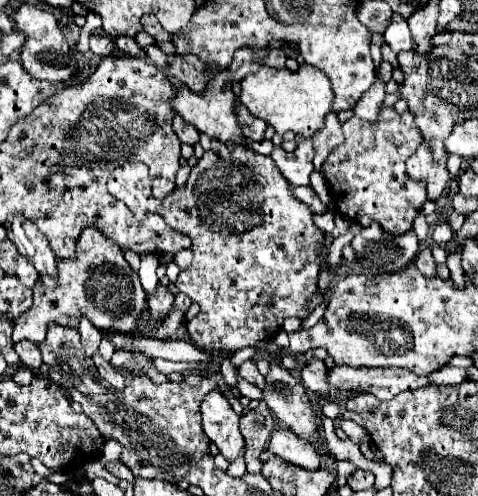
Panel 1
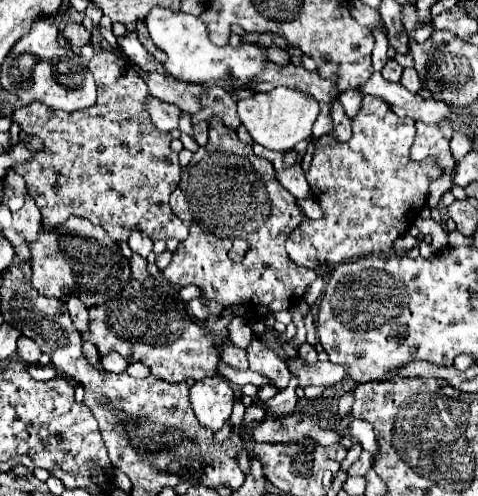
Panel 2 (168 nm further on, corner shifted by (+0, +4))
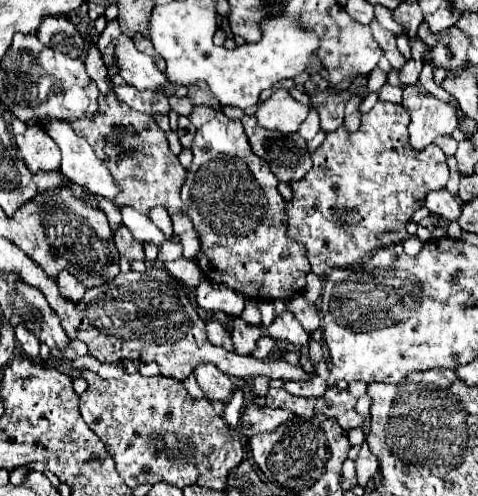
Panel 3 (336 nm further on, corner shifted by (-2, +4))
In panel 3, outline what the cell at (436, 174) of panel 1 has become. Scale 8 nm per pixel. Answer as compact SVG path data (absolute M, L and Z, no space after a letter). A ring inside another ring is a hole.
M418 85L404 89L402 105L410 115L410 143L416 149L424 149L440 135L452 135L458 125L456 105L436 99Z

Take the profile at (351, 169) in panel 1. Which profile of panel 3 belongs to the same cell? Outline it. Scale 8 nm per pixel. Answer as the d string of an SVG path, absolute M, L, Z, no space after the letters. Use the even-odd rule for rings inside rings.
M378 101L370 113L366 113L362 117L362 125L356 133L346 131L344 127L338 127L336 131L330 131L326 135L326 141L312 153L312 169L306 177L302 177L300 181L290 181L292 187L292 201L286 203L286 215L288 215L288 237L292 237L298 243L304 243L306 251L308 251L308 261L312 265L312 271L316 275L326 275L326 271L330 269L340 269L340 267L354 267L354 265L362 265L368 257L374 255L374 251L378 251L380 247L388 247L388 245L396 245L402 243L402 239L406 239L406 223L412 219L412 213L424 205L424 197L428 191L432 189L444 189L446 181L448 181L448 165L446 165L446 155L440 147L436 145L428 145L424 149L414 149L408 141L408 123L410 117L406 115L406 109L402 105L394 105L388 101Z

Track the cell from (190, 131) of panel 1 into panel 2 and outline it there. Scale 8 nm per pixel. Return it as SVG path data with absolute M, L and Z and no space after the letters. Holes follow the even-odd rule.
M150 97L146 99L148 103L148 113L152 117L152 123L162 129L162 131L174 131L178 129L178 121L180 121L180 115L182 111L176 107L176 105L168 105L156 97Z

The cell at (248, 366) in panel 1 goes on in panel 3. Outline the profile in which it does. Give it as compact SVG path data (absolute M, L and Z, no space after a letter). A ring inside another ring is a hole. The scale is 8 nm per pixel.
M208 319L208 321L206 321L206 335L208 335L208 341L210 341L210 343L234 351L234 349L232 349L230 333L226 331L226 327L224 327L222 323L218 323L218 321L214 321L214 319Z

